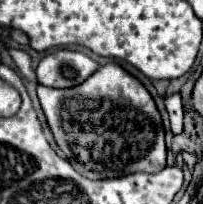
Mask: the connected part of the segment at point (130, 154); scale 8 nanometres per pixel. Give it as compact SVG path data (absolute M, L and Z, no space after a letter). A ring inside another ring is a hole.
M106 63L76 89L48 89L38 85L48 125L56 143L76 171L90 179L122 177L130 173L158 173L166 167L164 127L148 89L118 63Z

